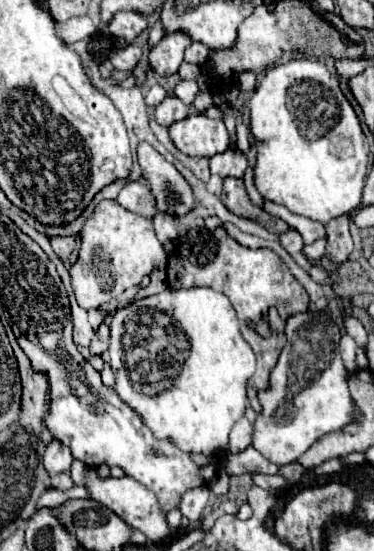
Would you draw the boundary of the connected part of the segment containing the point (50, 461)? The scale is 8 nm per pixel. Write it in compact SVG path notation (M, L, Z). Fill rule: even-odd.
M52 440L44 452L44 466L50 474L60 474L72 464L72 452L60 440Z

